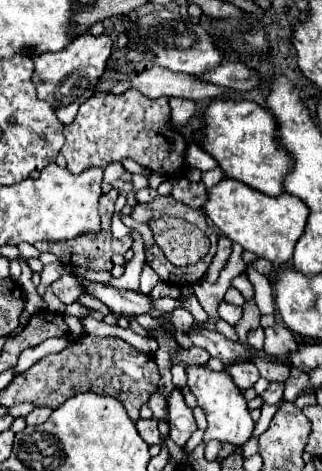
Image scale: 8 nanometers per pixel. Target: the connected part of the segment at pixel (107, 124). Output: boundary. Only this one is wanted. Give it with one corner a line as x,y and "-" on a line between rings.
128,89
120,97
110,93
96,93
78,109
74,123
64,127
66,141
60,153
66,157
66,167
74,175
80,175
90,167
104,169
108,163
120,161
124,157
134,159
142,167
164,177
184,175
182,169
186,169
186,141
178,131
166,125
168,117
168,97
148,99
136,89

